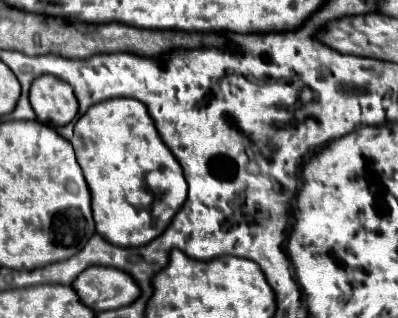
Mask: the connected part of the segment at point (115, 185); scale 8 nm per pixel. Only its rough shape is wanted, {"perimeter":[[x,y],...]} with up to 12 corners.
{"perimeter":[[134,98],[92,106],[72,146],[96,234],[152,242],[182,168]]}

